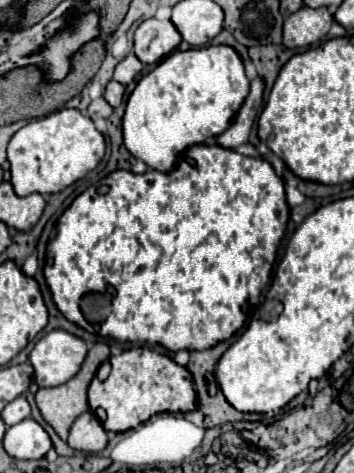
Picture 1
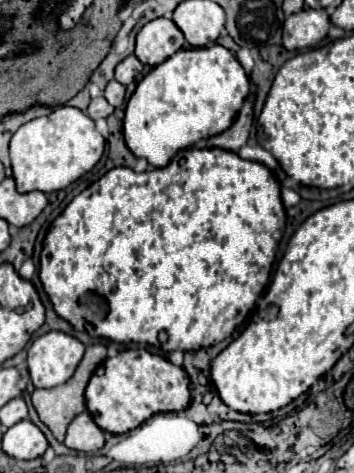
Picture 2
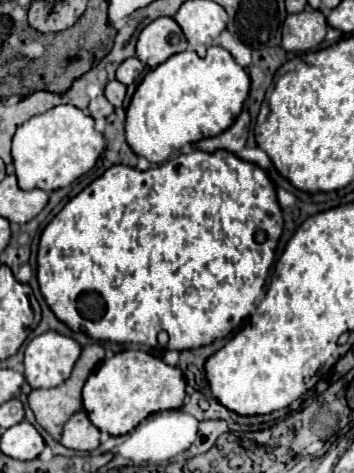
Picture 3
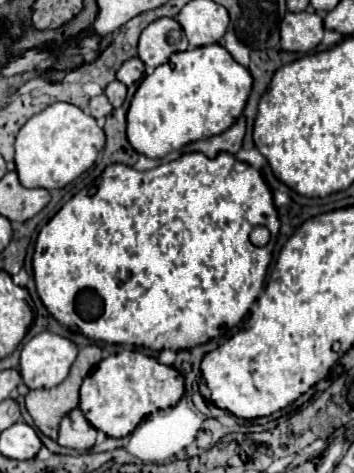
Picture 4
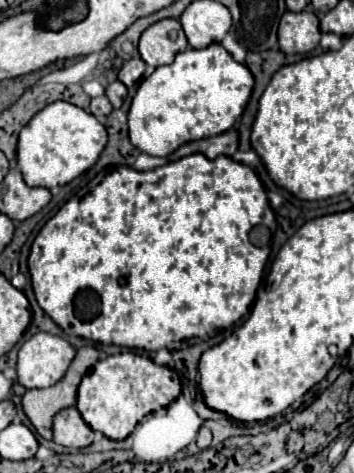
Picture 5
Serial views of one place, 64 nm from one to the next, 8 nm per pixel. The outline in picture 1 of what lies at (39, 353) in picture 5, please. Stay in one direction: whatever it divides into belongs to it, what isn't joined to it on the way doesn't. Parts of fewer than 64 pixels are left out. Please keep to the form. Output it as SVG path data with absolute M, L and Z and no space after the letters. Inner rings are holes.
M52 330L42 336L30 352L34 380L38 386L60 386L80 370L88 354L86 342L66 330Z

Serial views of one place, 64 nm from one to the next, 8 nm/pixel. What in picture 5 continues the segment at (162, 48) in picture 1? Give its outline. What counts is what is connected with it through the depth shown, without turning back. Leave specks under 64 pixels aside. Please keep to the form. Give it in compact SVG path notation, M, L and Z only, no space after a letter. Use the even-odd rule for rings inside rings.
M164 18L152 26L148 26L140 36L140 58L156 68L162 64L170 64L178 52L188 48L186 34L178 20Z

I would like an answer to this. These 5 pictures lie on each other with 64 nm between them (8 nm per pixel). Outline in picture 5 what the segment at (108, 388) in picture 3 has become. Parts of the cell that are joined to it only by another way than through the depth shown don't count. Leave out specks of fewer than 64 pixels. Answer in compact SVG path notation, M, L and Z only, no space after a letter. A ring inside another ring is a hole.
M122 352L122 354L106 356L104 360L98 360L92 372L88 372L82 378L80 388L78 388L76 408L80 410L82 418L92 430L100 431L104 436L113 440L124 440L146 414L158 408L166 408L168 404L172 404L172 400L180 396L180 392L182 392L182 384L174 370L170 370L168 366L158 366L154 360L138 356L134 352Z

